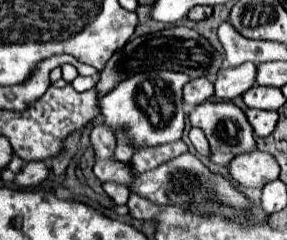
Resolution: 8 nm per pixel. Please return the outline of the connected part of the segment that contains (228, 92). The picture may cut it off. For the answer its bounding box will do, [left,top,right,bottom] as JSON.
[215,63,255,101]

